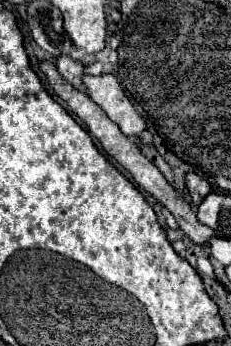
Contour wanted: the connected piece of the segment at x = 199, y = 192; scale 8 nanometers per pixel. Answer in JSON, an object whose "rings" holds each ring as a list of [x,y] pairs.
{"rings":[[[187,173],[185,175],[185,181],[187,181],[187,189],[189,189],[189,195],[191,195],[193,205],[195,207],[201,205],[201,201],[205,199],[205,195],[211,193],[211,185],[203,177],[199,177],[197,173]]]}

